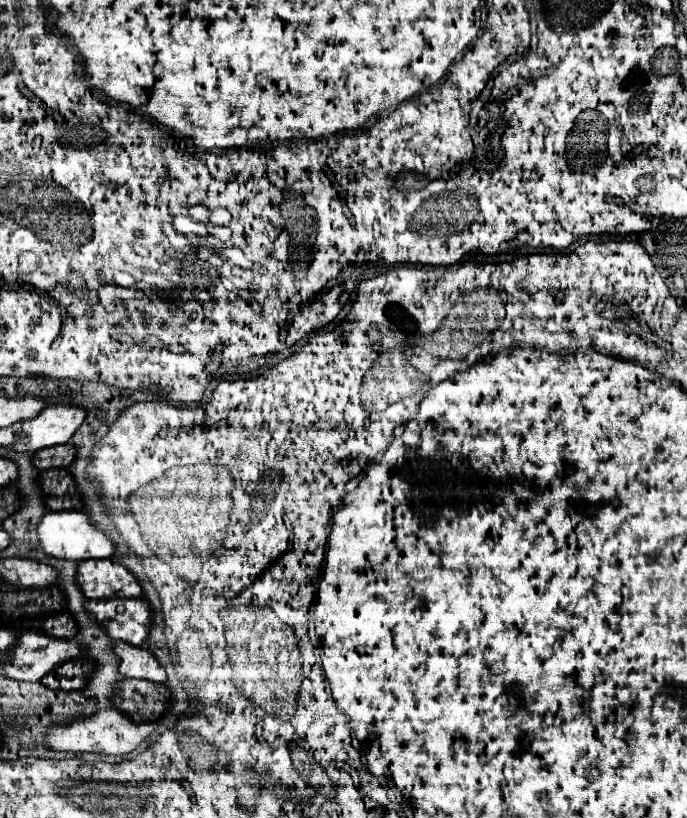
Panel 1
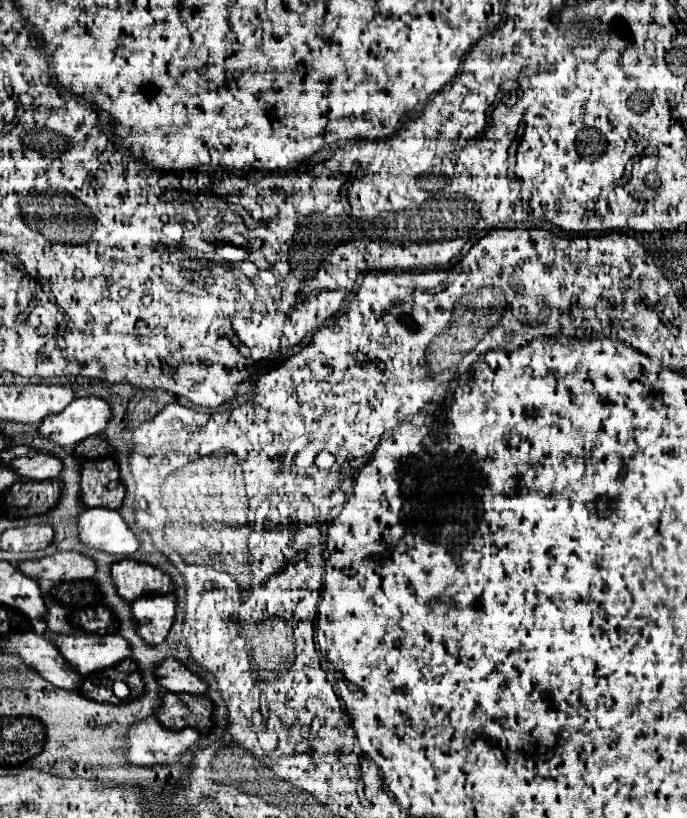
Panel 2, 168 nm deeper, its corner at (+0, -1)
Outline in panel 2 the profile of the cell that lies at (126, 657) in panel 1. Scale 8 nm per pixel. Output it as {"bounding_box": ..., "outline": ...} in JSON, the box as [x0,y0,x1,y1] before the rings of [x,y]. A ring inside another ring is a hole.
{"bounding_box":[157,658,209,696],"outline":[[[167,658],[165,662],[161,662],[157,668],[157,676],[161,678],[161,686],[175,694],[185,692],[193,696],[205,696],[209,692],[209,684],[175,658]]]}

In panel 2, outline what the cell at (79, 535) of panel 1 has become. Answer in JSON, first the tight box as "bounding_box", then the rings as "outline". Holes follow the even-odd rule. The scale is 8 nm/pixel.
{"bounding_box":[77,508,141,560],"outline":[[[89,508],[77,518],[77,528],[83,544],[109,552],[119,560],[131,556],[141,546],[141,540],[125,524],[117,510]]]}

